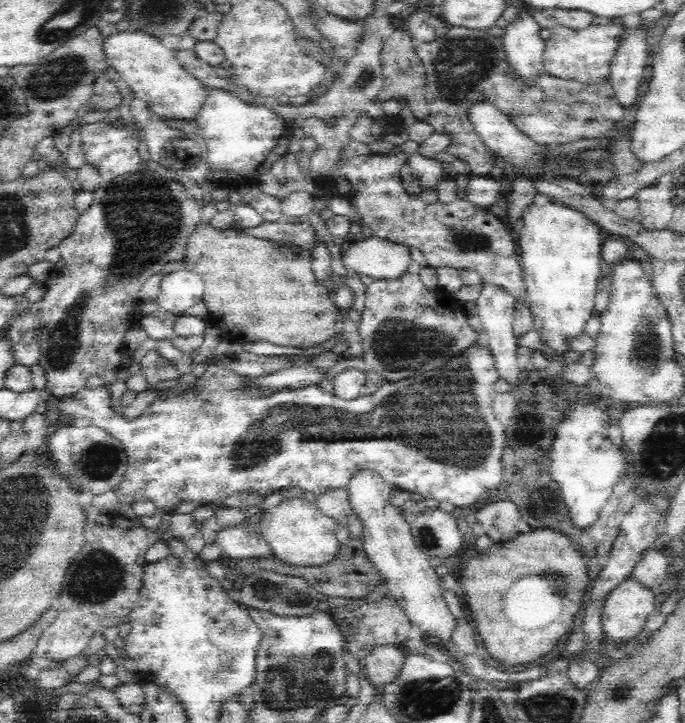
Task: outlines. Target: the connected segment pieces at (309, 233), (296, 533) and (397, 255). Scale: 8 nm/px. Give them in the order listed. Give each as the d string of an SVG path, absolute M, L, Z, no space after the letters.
M308 220L300 224L288 223L286 221L280 223L264 222L260 226L247 228L244 231L252 237L269 239L276 242L293 243L309 251L312 250L316 238L314 228Z
M304 497L284 499L273 508L260 514L258 525L266 539L274 558L282 563L302 567L322 566L334 560L339 554L340 543L334 529L337 523L333 518L324 515L315 501Z
M378 237L356 238L347 247L343 247L341 260L344 268L354 270L362 276L370 276L374 280L392 280L402 276L409 267L410 249L403 244L396 244Z

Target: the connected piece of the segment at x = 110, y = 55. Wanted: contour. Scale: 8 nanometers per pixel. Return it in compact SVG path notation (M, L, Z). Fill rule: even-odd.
M144 32L112 33L103 42L107 66L114 68L134 96L144 100L159 119L192 120L202 112L208 87L180 68L175 50L162 46L158 40Z

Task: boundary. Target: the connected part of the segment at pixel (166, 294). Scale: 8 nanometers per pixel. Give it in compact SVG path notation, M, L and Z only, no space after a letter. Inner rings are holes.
M178 268L168 273L160 282L157 302L162 309L180 316L190 306L203 300L202 277L188 268Z

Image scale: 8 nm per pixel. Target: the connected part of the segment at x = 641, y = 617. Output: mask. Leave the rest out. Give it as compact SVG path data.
M632 578L624 580L606 598L602 612L605 638L614 643L629 642L640 632L648 617L659 607L662 592L638 584Z

